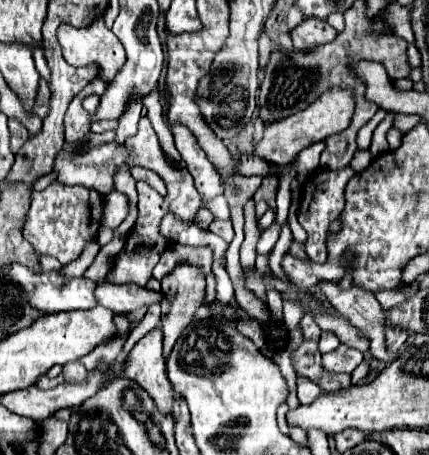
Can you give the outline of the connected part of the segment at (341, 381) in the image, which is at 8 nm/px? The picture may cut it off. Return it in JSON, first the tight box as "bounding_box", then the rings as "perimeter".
{"bounding_box":[294,314,350,392],"perimeter":[[[304,314],[300,320],[300,328],[304,332],[304,342],[294,350],[294,368],[296,374],[314,380],[324,392],[338,392],[350,386],[350,374],[330,374],[322,366],[322,354],[318,350],[320,340],[320,326],[314,322],[312,314]]]}

